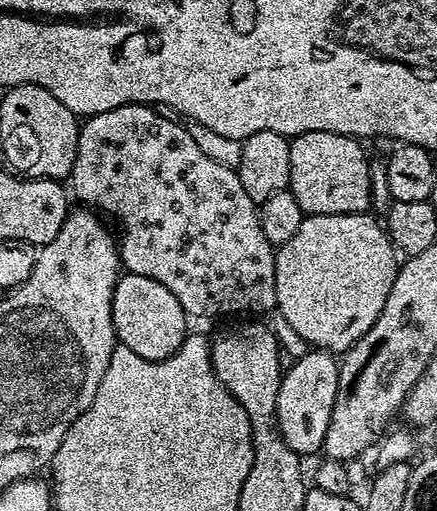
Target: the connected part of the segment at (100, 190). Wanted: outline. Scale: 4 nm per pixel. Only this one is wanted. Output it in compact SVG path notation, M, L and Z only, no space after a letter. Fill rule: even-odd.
M125 103L115 109L107 109L107 113L88 116L80 124L77 133L77 152L75 153L75 165L71 176L71 191L74 196L82 199L84 206L89 209L96 209L104 213L110 220L117 219L121 226L119 234L119 254L122 268L130 275L139 277L151 277L151 281L159 281L159 285L171 289L175 293L175 301L183 305L186 316L198 315L201 319L217 319L220 315L241 315L237 317L265 317L277 306L277 294L275 293L275 261L277 260L275 249L263 237L261 228L261 217L258 204L247 197L247 189L243 189L243 181L239 181L236 170L227 165L219 165L195 145L195 137L187 133L185 123L170 117L168 114L160 115L158 108L143 103Z

